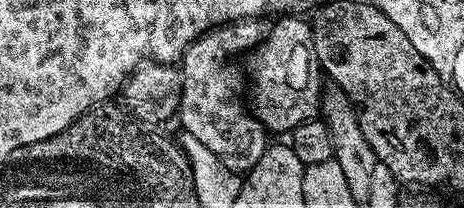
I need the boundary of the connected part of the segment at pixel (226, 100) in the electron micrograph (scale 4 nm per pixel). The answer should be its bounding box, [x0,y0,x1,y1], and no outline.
[177,18,269,173]

